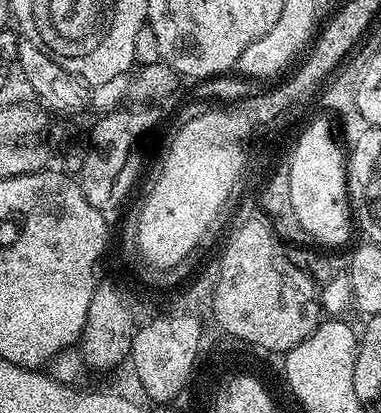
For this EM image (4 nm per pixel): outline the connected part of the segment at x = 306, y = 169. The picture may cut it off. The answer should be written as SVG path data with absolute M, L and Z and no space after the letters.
M316 119L300 135L300 140L295 140L296 163L294 174L290 176L290 197L296 202L297 228L304 230L312 239L317 239L317 244L328 249L340 249L344 242L354 231L354 216L348 197L348 173L346 170L345 152L340 152L338 144L332 140L332 131L324 119Z

